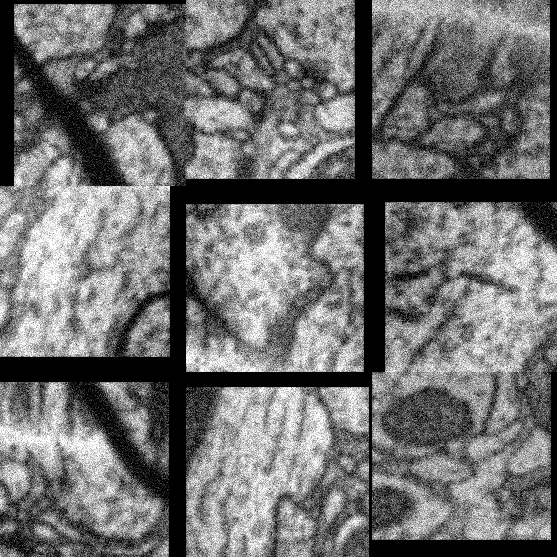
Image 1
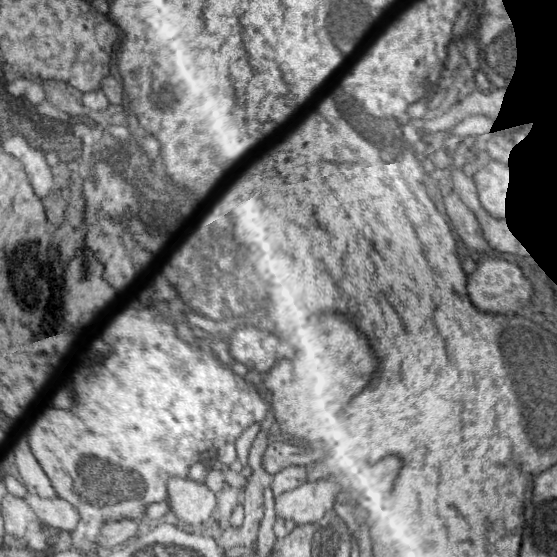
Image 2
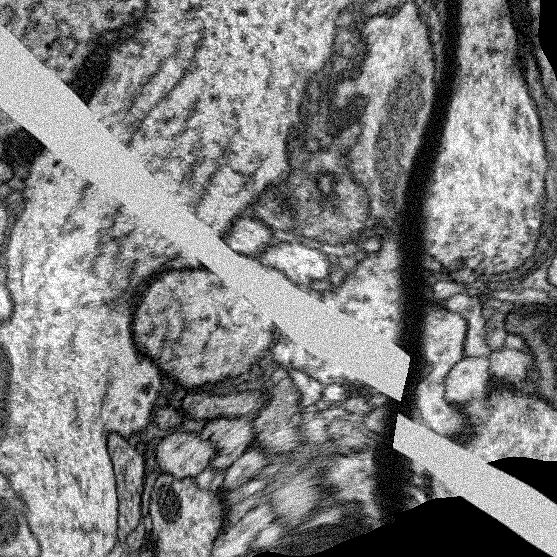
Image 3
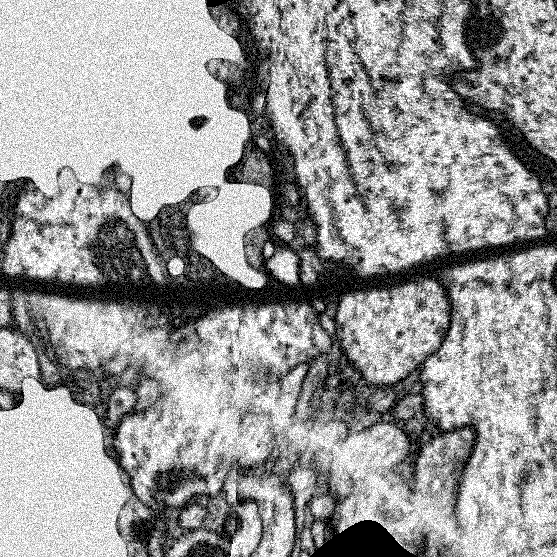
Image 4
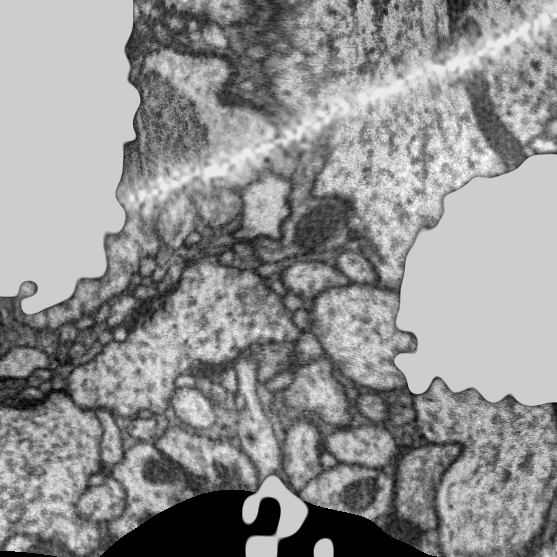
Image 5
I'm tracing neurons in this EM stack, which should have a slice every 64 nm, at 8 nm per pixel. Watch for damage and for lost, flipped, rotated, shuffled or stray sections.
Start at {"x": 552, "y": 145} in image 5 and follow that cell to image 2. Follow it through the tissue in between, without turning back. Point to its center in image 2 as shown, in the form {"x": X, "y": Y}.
{"x": 490, "y": 103}

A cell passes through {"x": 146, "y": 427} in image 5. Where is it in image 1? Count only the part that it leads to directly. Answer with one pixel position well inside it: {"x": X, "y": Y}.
{"x": 437, "y": 469}

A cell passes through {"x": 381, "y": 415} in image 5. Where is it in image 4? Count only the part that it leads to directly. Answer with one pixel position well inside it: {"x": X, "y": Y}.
{"x": 384, "y": 401}

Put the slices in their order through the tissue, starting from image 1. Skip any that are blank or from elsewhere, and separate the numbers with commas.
1, 2, 3, 4, 5

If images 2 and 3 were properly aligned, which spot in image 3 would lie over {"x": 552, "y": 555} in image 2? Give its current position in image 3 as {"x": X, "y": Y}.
{"x": 0, "y": 548}

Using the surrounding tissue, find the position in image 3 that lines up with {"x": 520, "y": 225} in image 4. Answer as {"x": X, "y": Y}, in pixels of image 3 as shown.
{"x": 51, "y": 207}

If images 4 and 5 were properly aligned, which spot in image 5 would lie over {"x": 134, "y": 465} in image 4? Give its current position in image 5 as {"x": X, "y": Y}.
{"x": 85, "y": 394}

